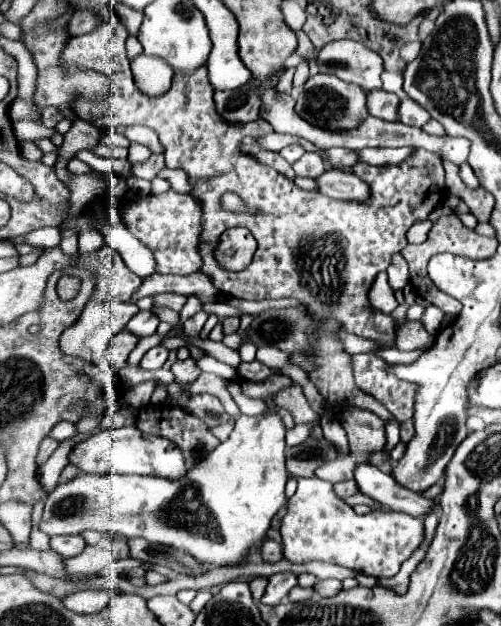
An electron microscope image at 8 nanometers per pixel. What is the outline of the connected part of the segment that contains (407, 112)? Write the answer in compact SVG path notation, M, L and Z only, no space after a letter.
M401 99L399 103L399 121L405 125L413 125L413 127L423 127L431 117L425 109L421 109L413 99Z

